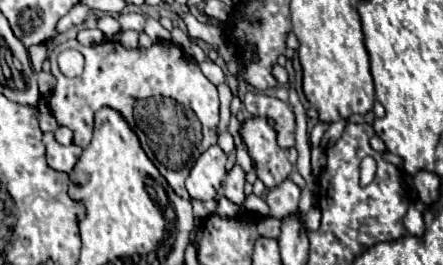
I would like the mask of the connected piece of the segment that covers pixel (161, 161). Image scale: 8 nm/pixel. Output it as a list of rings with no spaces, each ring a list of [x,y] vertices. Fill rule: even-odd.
[[[69,39],[61,45],[57,45],[51,55],[51,73],[57,79],[57,87],[53,89],[53,95],[49,99],[49,109],[55,115],[57,123],[73,131],[73,143],[85,149],[93,139],[93,113],[101,107],[111,107],[129,123],[129,127],[139,135],[145,151],[149,157],[155,157],[157,165],[161,167],[161,175],[167,179],[167,183],[173,187],[173,191],[189,199],[189,193],[185,189],[185,179],[199,159],[199,155],[217,143],[217,123],[219,123],[219,99],[217,99],[217,87],[203,75],[199,65],[191,61],[181,47],[175,43],[155,43],[149,49],[125,49],[119,41],[103,41],[97,45],[81,45],[77,39]],[[63,49],[77,49],[85,55],[85,71],[81,77],[69,79],[65,77],[57,67],[57,55]]]

